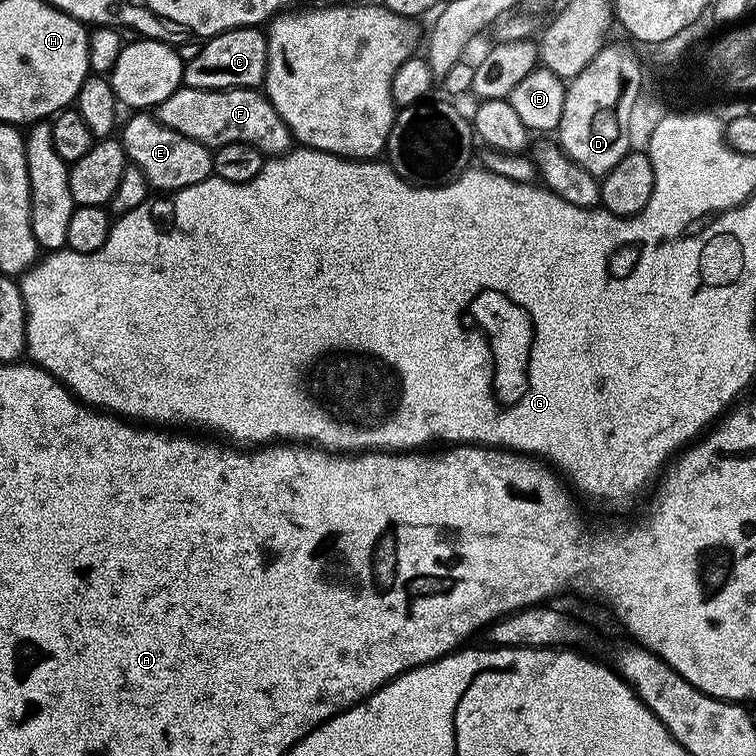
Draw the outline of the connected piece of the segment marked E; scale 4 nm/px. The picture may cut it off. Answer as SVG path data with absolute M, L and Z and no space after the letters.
M136 110L129 116L132 117L125 124L123 121L122 127L119 129L118 139L124 146L124 152L129 158L131 167L139 175L144 176L153 189L160 188L156 190L164 194L177 192L179 188L194 186L213 175L212 152L205 144L194 142L194 138L186 138L186 134L178 134L178 130L170 130L170 126L163 124L151 111Z

